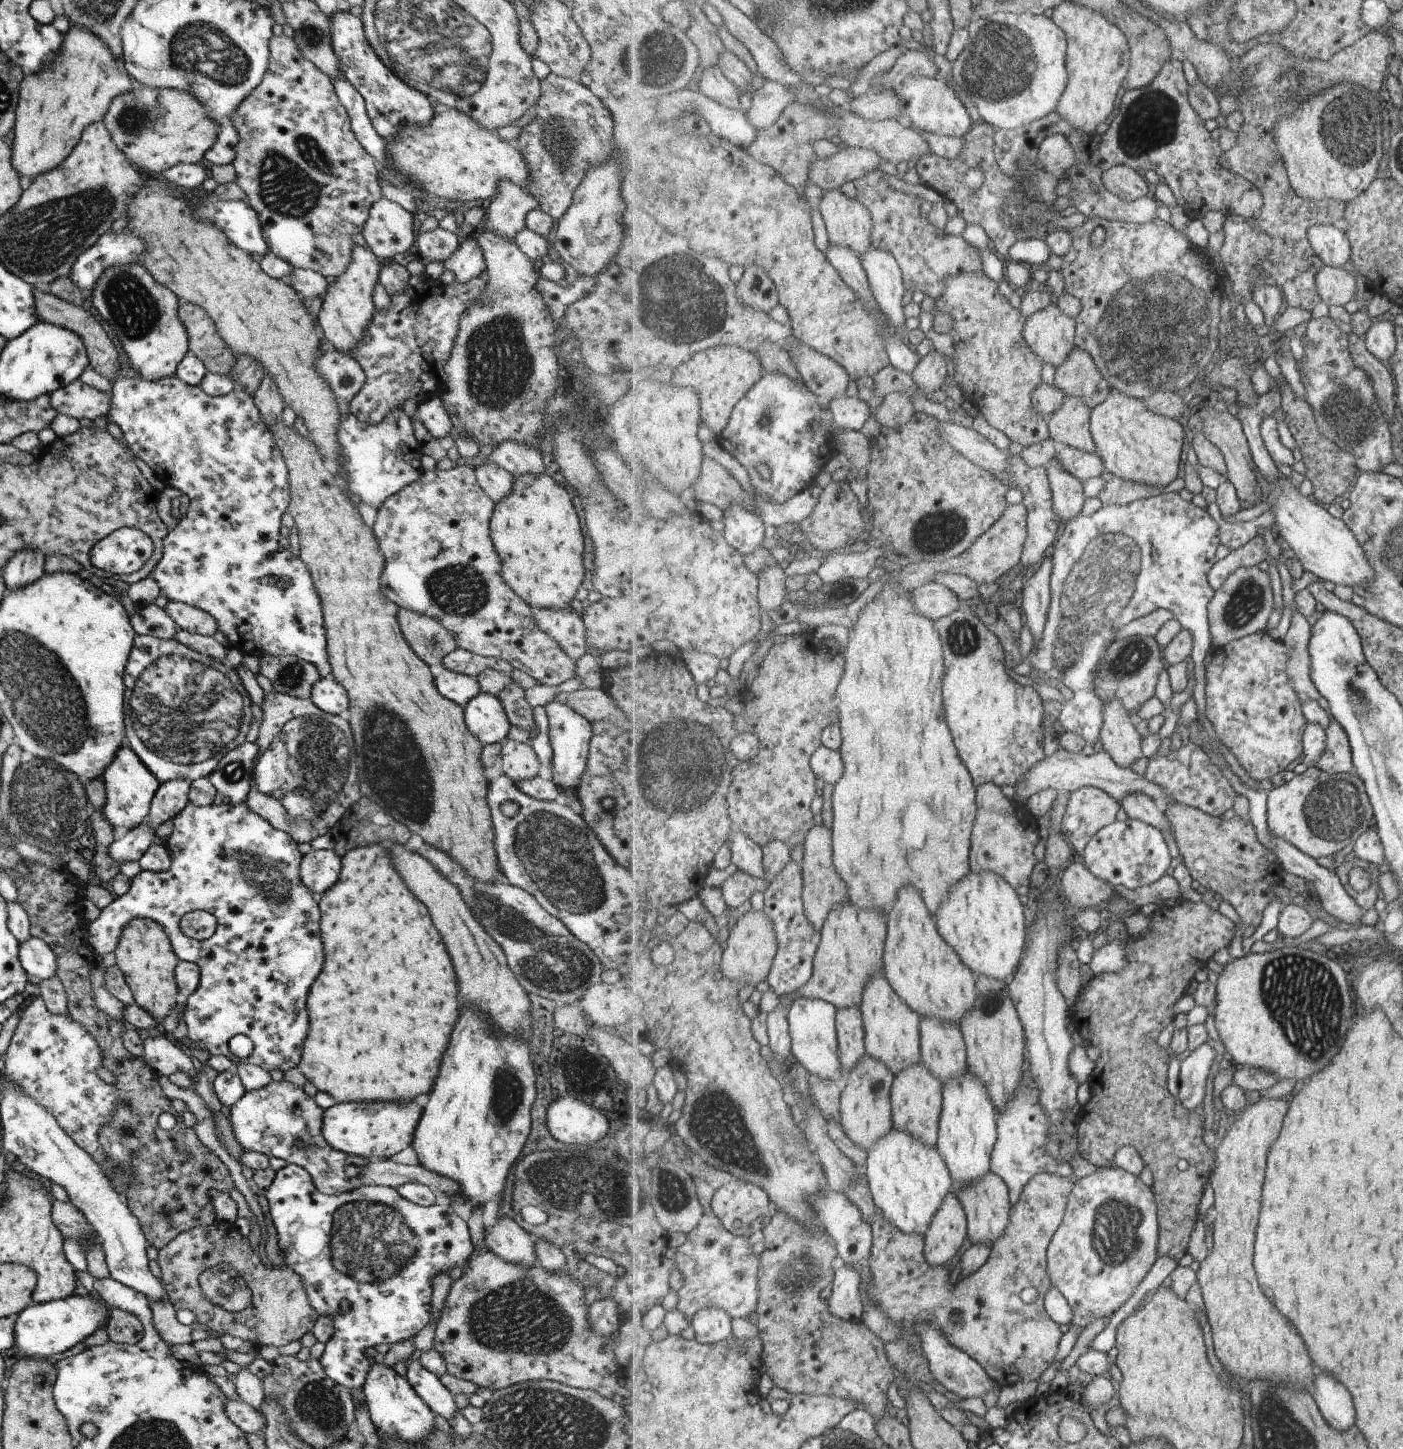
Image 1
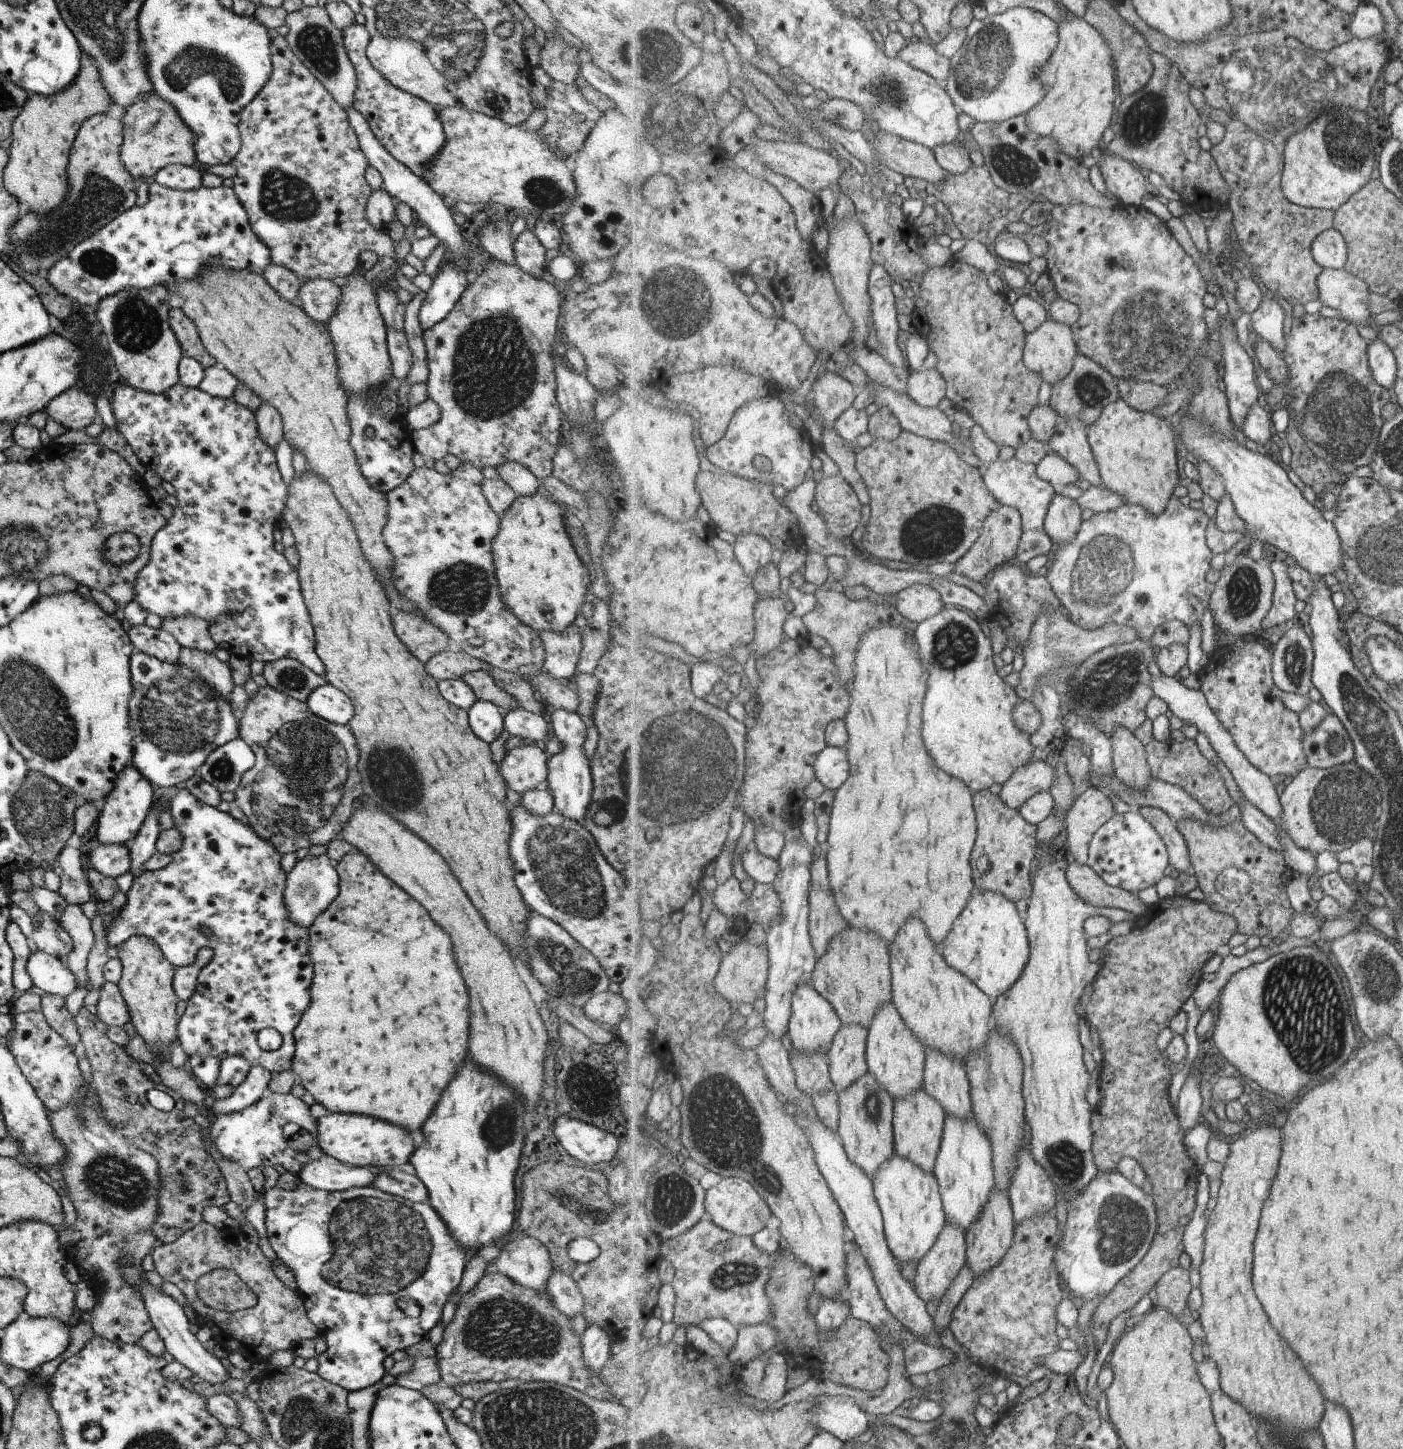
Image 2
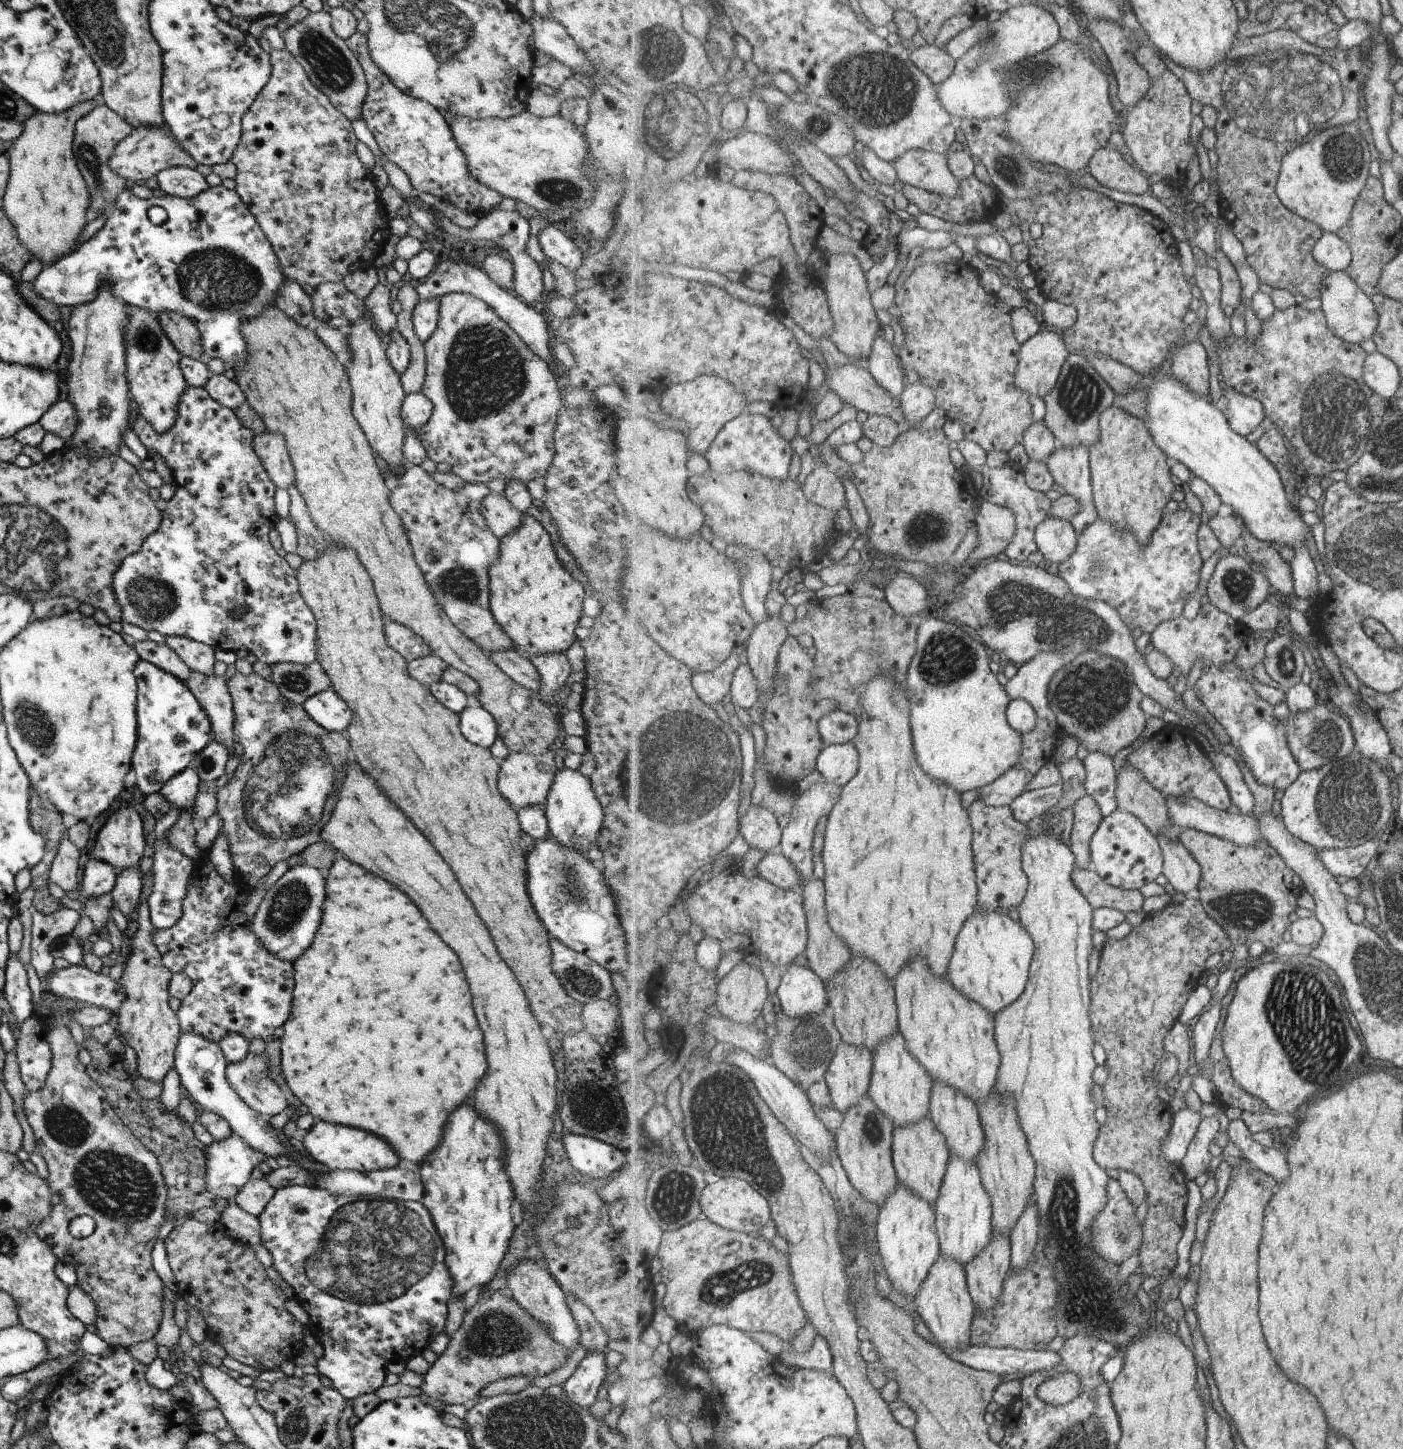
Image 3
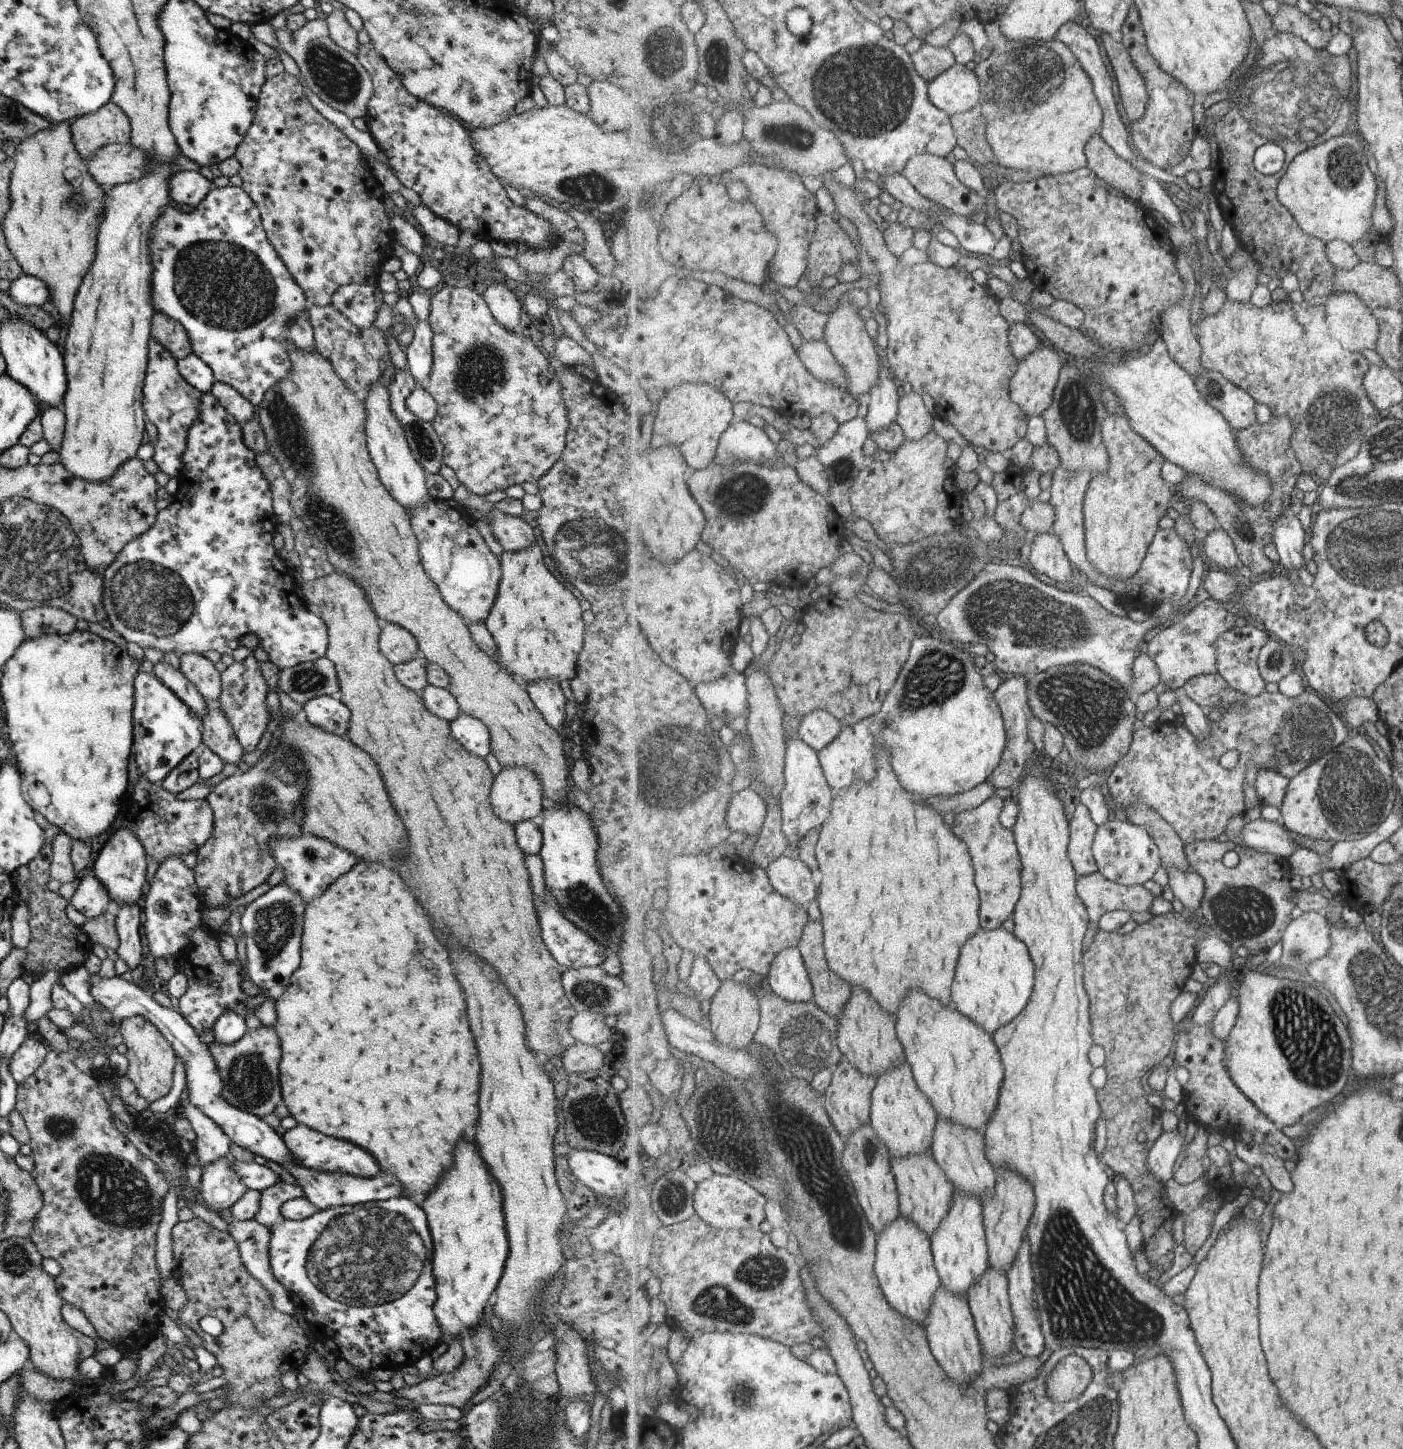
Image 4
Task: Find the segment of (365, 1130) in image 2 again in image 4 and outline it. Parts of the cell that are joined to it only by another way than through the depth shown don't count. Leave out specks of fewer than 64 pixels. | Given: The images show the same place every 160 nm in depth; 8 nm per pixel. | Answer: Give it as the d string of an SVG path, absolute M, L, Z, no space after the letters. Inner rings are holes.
M298 1124L292 1129L287 1129L281 1138L286 1144L287 1150L292 1154L294 1161L313 1170L343 1173L365 1178L371 1178L381 1171L369 1152L353 1146L351 1142L327 1136L305 1125Z

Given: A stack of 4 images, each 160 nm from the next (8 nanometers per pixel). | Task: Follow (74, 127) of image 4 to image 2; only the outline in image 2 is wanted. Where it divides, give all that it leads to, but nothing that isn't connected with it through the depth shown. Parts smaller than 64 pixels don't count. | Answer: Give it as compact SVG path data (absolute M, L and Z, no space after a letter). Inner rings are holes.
M107 114L89 116L79 126L68 156L67 198L61 206L57 206L57 210L53 208L41 216L27 212L17 218L17 222L13 222L13 226L9 228L9 240L15 248L13 257L17 258L16 267L24 272L44 275L75 244L134 206L135 180L123 170L119 162L122 134L121 118L111 118Z

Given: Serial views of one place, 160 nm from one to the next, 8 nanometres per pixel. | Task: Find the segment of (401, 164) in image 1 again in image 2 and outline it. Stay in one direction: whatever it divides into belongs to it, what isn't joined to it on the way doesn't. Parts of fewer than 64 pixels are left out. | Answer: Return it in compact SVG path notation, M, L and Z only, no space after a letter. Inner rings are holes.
M444 107L438 112L438 118L445 136L445 146L437 154L437 158L425 166L424 182L443 200L452 204L456 202L475 204L501 204L515 212L535 214L537 217L552 219L553 215L564 215L574 198L574 181L572 173L565 166L568 156L561 152L555 153L539 130L530 132L524 130L522 124L508 126L500 119L486 116L482 113L458 109L457 107Z

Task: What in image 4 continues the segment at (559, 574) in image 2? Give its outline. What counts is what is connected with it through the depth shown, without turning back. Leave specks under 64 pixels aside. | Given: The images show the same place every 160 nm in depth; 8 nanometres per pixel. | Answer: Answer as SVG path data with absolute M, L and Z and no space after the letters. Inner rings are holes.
M534 542L531 543L527 548L518 551L503 551L501 553L500 579L498 582L497 592L493 604L491 605L489 614L484 622L486 629L489 631L491 638L494 640L496 651L498 652L496 658L493 660L498 664L498 666L505 668L507 673L509 673L511 676L513 676L513 674L517 674L523 678L523 680L526 680L526 683L529 681L540 681L541 679L553 679L559 684L560 680L571 680L575 678L576 658L578 657L579 651L582 647L583 629L585 626L583 624L583 620L581 619L581 612L579 601L575 599L575 596L573 596L569 590L565 589L563 585L561 585L553 577L553 575L551 575L551 572L547 571L547 568L543 563L543 557L541 557L539 547L537 547Z

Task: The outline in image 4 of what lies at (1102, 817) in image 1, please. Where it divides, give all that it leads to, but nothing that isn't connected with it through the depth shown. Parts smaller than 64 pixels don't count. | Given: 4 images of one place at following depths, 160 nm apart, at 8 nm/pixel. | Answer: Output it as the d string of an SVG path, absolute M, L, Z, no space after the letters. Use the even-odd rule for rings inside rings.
M1077 799L1070 821L1069 856L1076 873L1080 876L1098 871L1092 848L1096 840L1098 824L1093 820L1089 807Z

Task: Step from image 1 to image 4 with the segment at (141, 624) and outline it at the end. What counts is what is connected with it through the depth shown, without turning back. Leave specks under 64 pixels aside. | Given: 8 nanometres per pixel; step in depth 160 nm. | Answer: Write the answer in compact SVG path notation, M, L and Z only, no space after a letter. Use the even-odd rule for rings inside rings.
M164 660L157 661L152 670L154 675L167 687L175 696L187 705L199 718L207 710L204 698L199 691L181 674L179 669L170 667Z

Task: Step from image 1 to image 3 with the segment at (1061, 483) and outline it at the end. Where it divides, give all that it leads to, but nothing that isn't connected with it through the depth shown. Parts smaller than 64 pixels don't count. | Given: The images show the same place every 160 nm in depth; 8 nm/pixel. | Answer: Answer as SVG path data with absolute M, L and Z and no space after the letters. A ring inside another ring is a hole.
M1048 515L1036 530L1039 551L1045 560L1059 565L1074 555L1078 539L1076 528L1070 520L1053 515Z

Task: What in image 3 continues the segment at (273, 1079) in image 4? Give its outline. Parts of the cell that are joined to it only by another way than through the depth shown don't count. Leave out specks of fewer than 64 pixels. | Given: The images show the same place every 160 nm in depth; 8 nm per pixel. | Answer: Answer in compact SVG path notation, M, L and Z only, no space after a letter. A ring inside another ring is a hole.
M264 1052L261 1056L253 1056L247 1053L241 1062L231 1063L226 1066L225 1076L233 1092L258 1115L269 1118L279 1114L287 1106L286 1092L281 1090L268 1077L268 1062Z

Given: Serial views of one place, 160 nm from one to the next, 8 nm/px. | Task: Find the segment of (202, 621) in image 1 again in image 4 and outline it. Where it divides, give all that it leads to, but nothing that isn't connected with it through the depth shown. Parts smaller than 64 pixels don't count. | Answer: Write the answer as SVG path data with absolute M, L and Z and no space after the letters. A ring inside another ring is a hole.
M194 652L181 653L178 656L178 669L181 671L181 674L195 686L205 702L217 700L220 695L220 674L207 658Z

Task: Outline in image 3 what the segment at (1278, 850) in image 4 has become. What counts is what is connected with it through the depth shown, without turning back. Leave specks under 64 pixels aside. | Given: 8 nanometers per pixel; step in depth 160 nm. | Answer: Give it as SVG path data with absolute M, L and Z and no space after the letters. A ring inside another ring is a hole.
M1191 795L1188 797L1166 797L1166 803L1168 804L1172 822L1175 826L1178 826L1179 829L1197 829L1238 845L1252 845L1260 843L1263 840L1261 833L1259 833L1262 826L1255 817L1243 814L1230 814L1227 811L1210 807Z

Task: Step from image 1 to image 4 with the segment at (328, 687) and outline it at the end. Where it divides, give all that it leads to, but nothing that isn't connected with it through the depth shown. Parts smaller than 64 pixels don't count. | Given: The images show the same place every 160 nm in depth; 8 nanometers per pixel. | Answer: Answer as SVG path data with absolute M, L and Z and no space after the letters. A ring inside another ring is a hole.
M323 695L313 697L302 705L305 718L310 725L335 736L343 736L347 732L349 710L341 704L339 696Z

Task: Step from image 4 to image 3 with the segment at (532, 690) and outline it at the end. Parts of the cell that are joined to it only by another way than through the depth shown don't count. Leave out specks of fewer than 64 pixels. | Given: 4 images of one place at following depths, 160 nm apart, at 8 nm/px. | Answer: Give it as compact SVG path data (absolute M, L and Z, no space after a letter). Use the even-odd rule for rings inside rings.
M563 651L547 653L529 658L540 676L540 689L537 694L547 706L553 704L551 695L565 682L570 675L571 666Z

